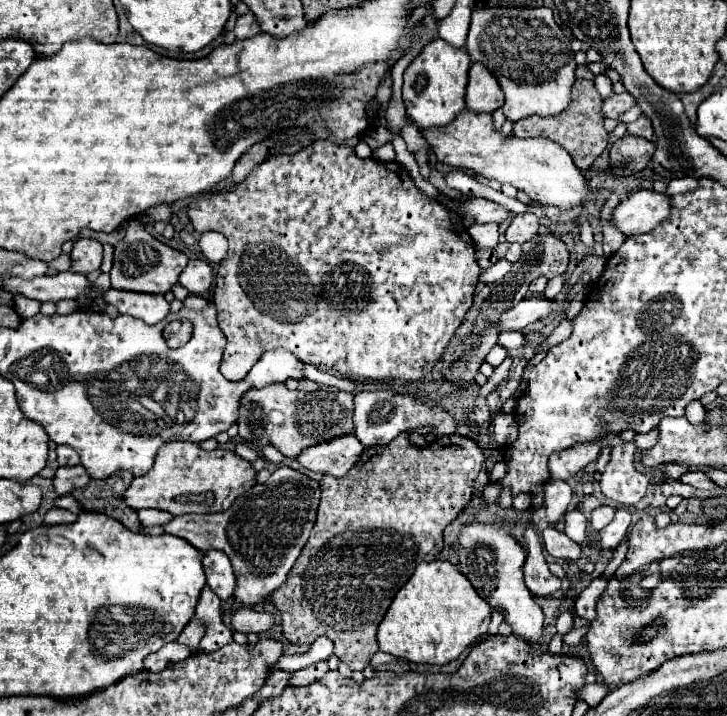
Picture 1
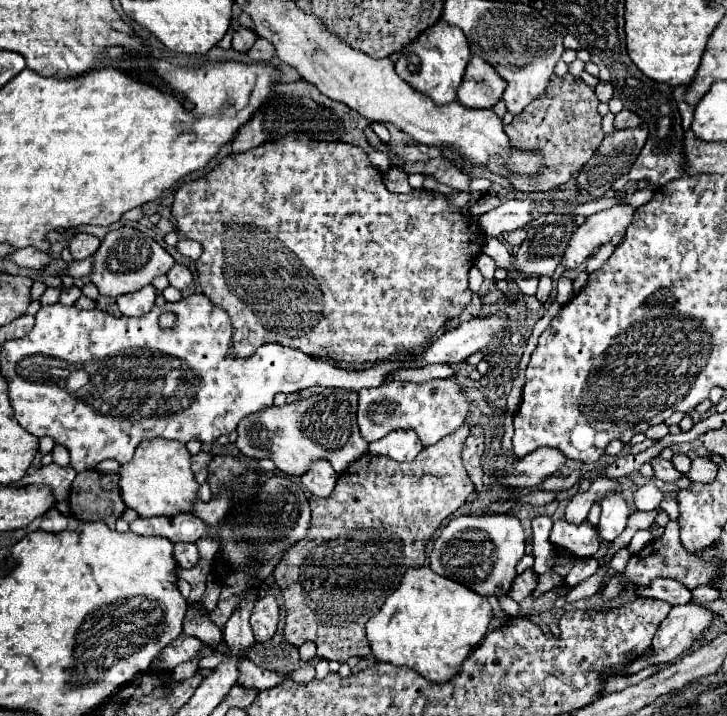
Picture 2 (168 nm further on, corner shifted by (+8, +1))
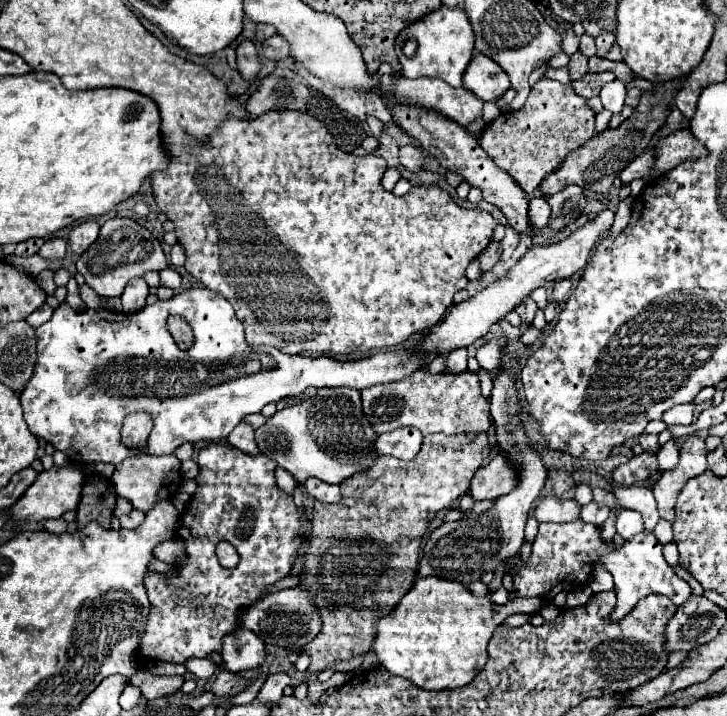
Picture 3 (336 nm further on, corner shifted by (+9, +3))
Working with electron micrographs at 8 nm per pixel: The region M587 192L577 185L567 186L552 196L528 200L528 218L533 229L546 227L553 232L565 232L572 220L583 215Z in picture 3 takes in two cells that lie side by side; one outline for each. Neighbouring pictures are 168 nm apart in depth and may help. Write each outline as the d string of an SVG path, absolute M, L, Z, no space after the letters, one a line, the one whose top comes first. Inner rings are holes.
M577 185L567 186L557 194L547 197L551 215L546 228L553 232L565 232L569 222L584 214L587 198L587 192Z
M546 196L534 197L528 200L528 218L533 229L547 227L551 215L551 208Z

